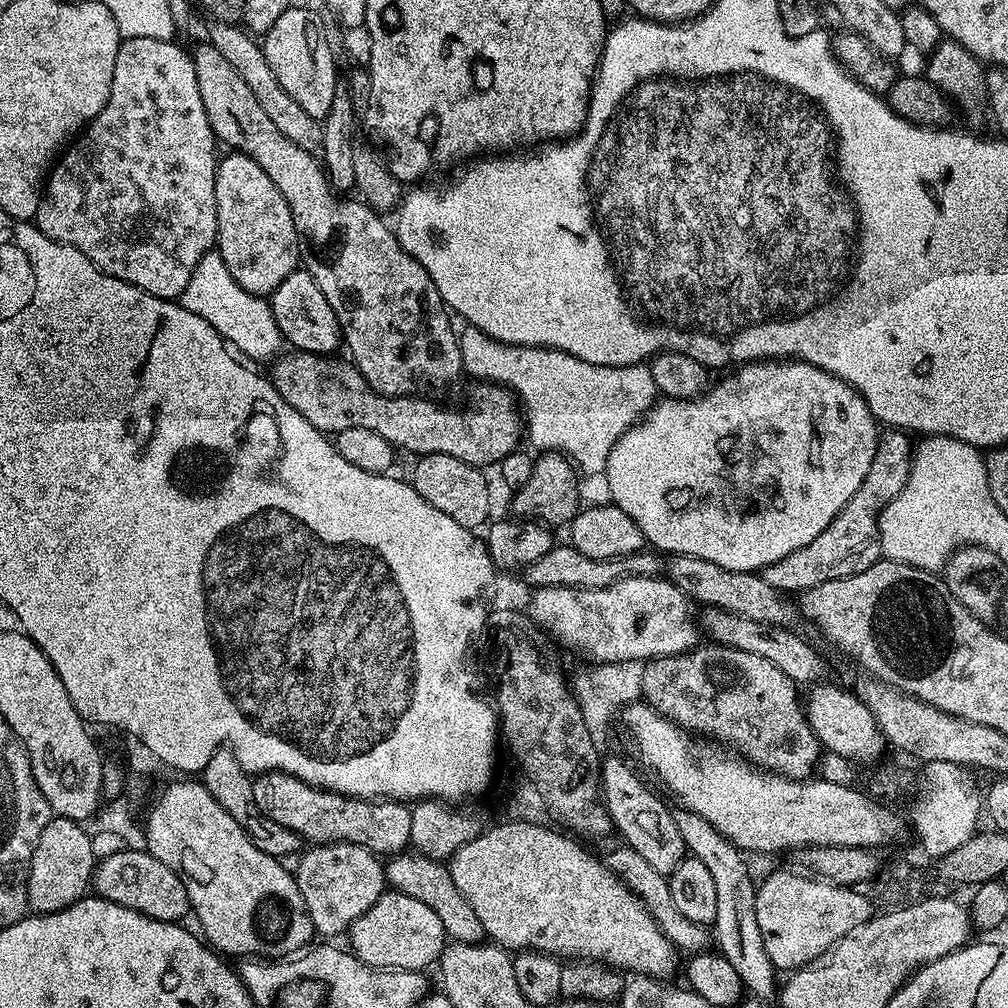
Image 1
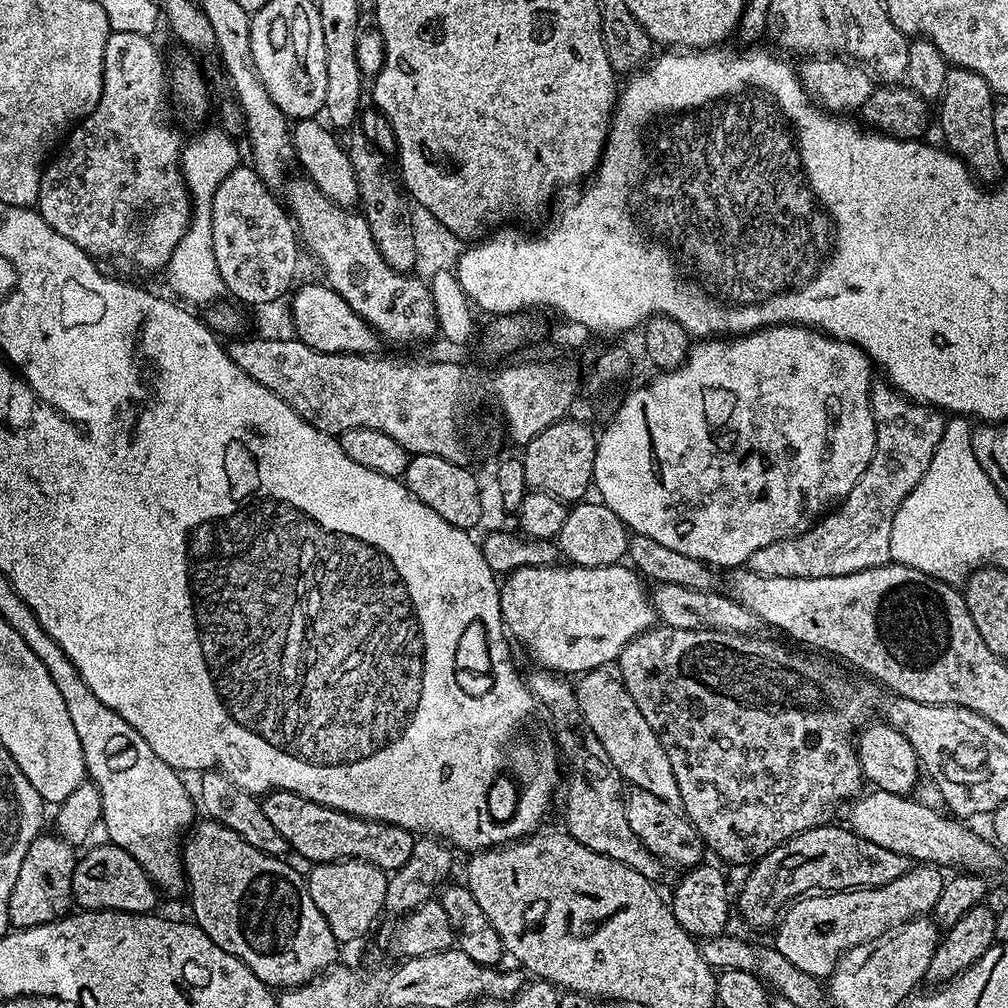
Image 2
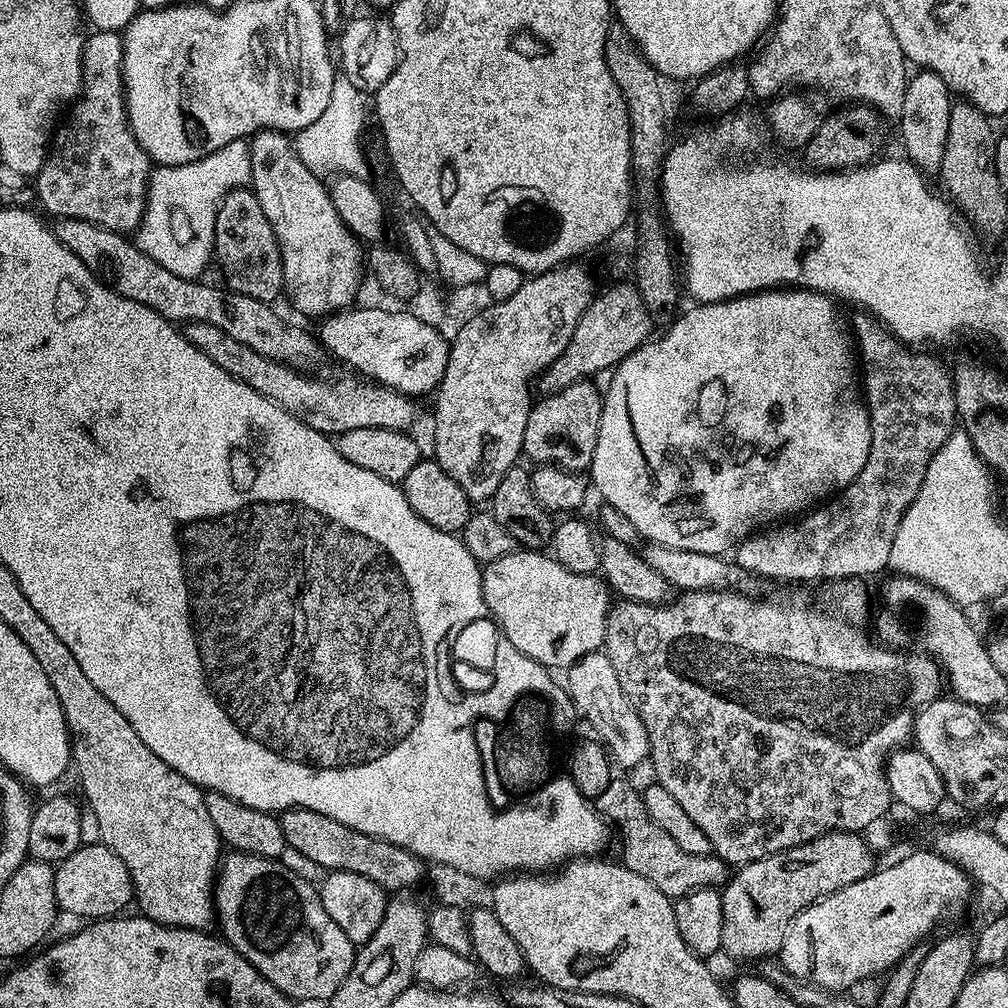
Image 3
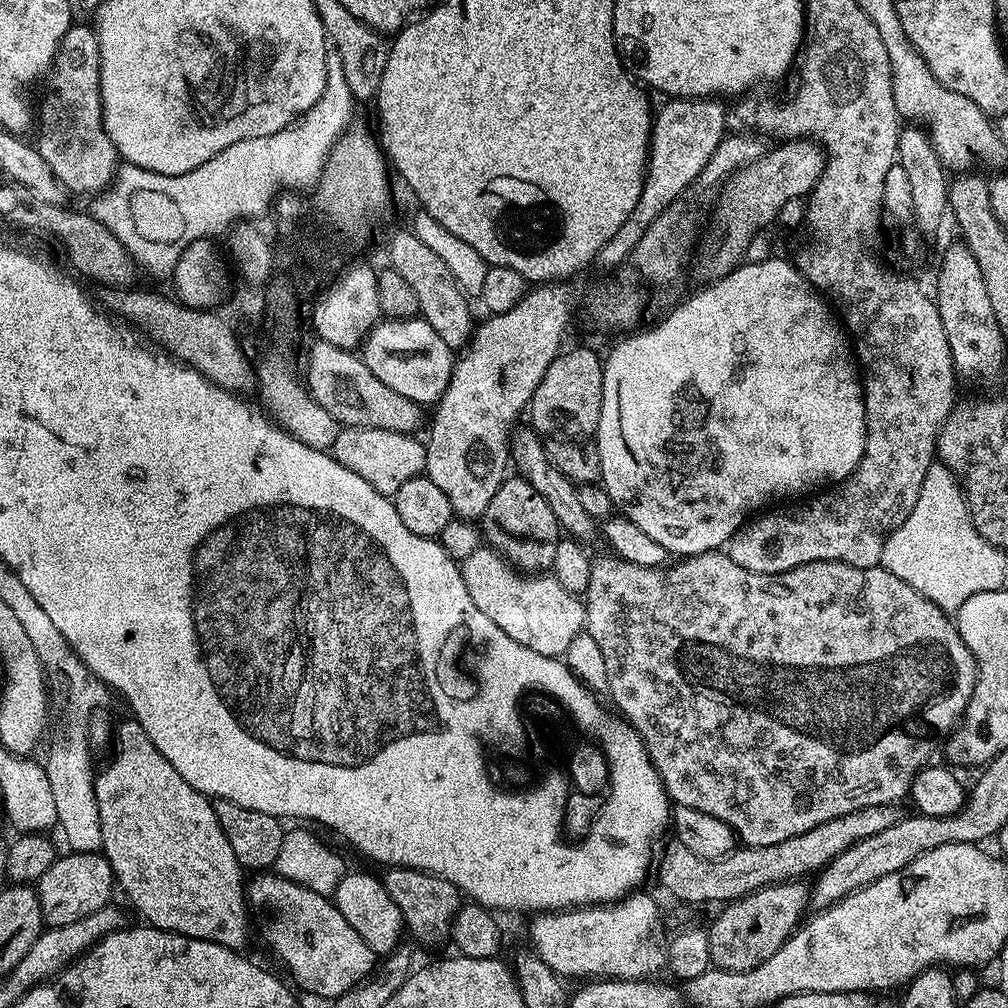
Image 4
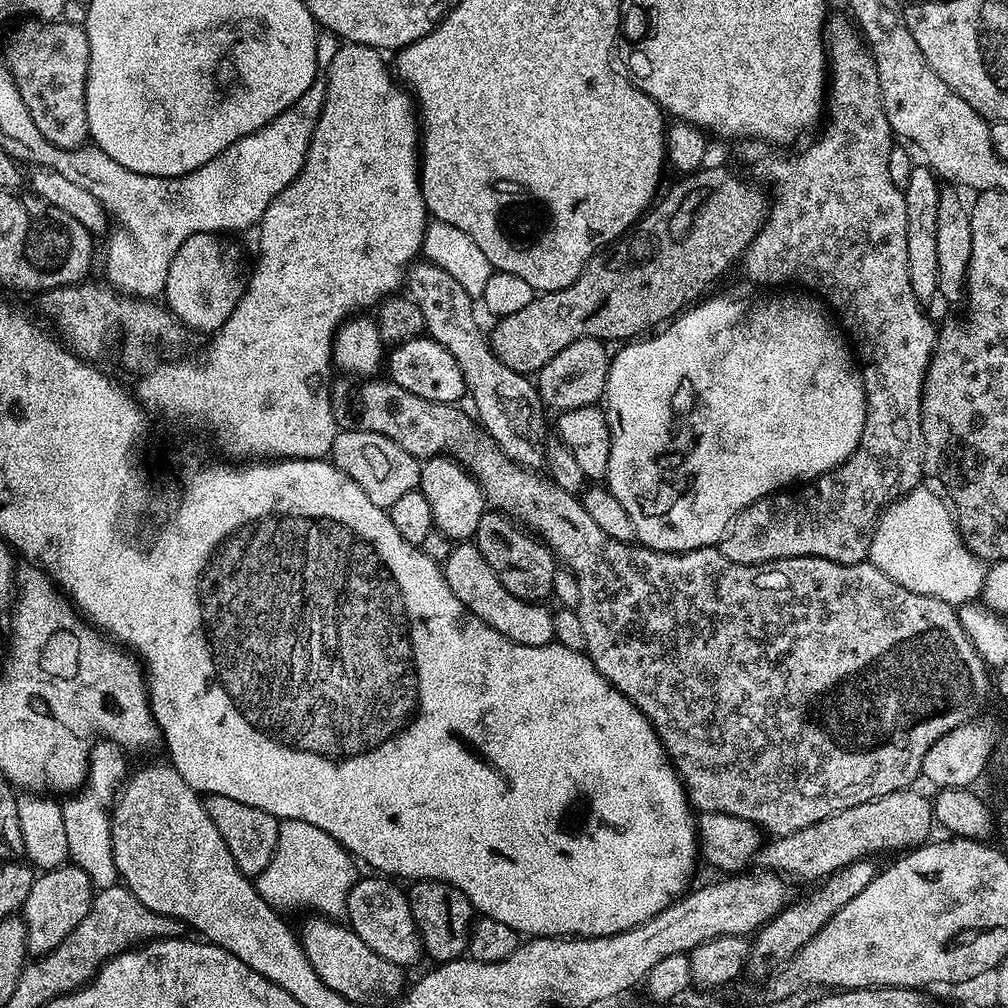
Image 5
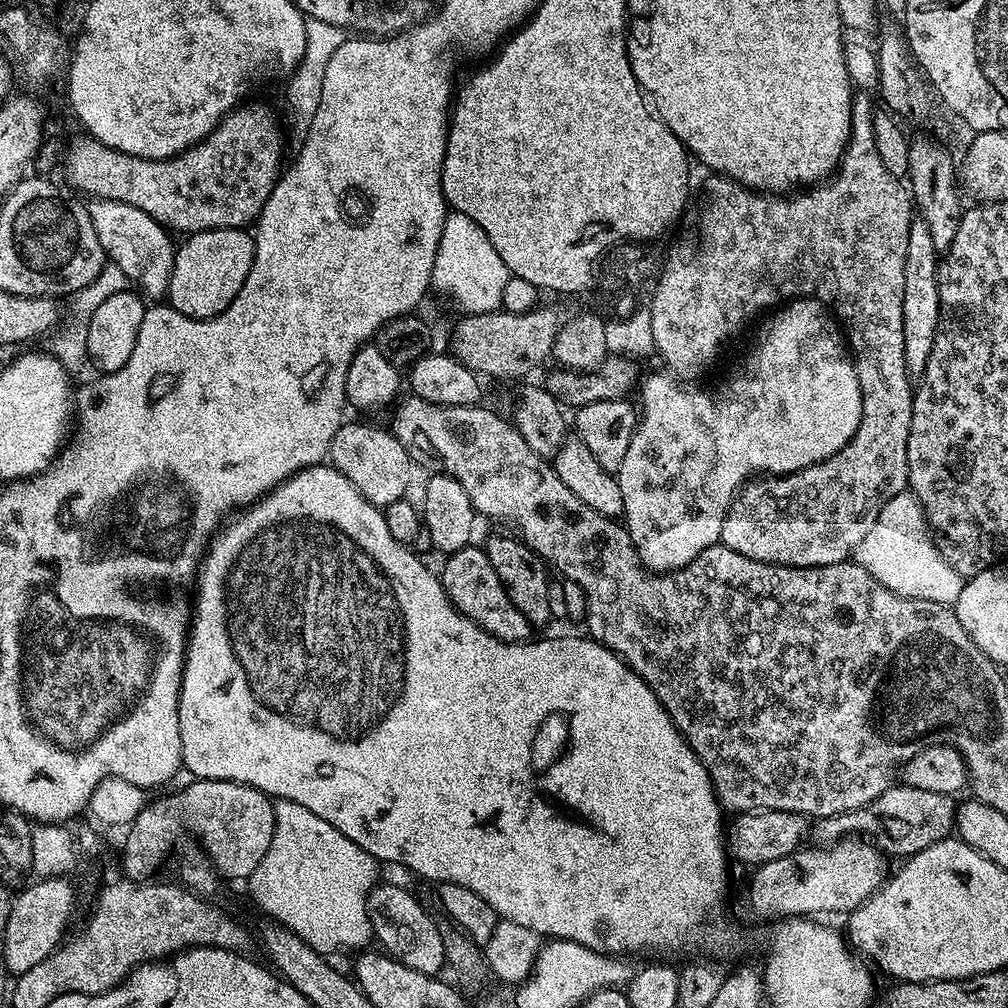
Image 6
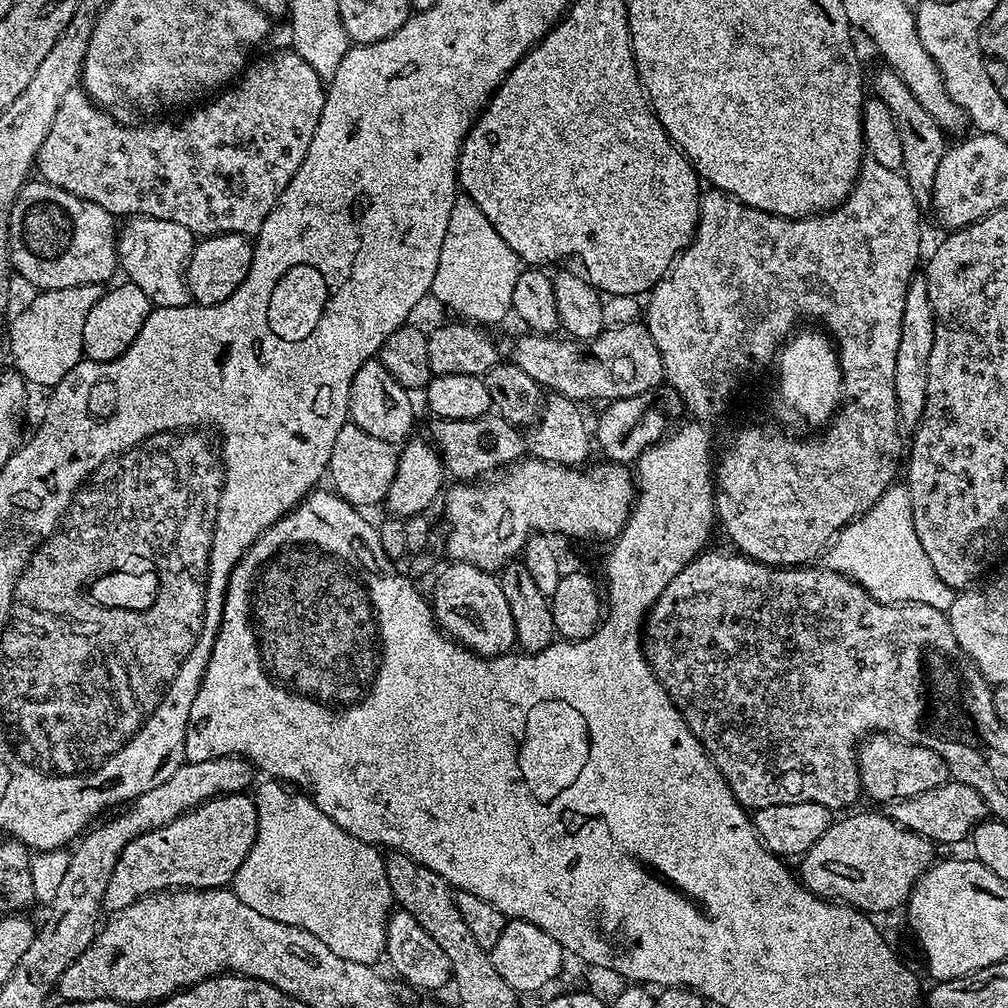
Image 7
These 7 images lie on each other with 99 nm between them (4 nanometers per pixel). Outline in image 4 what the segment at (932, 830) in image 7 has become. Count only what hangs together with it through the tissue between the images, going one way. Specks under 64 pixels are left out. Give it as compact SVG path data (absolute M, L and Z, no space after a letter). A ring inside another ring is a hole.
M878 805L868 809L859 809L857 812L851 812L846 816L839 816L830 822L824 822L808 830L806 834L800 834L794 838L788 838L786 842L780 842L774 846L764 846L762 848L749 848L747 846L737 847L735 852L726 854L722 858L702 858L698 854L686 850L686 846L675 842L669 843L670 846L664 852L664 857L659 857L658 863L654 868L654 876L660 879L660 884L676 900L681 900L684 904L712 904L716 906L723 905L725 902L740 900L749 892L756 892L759 888L765 888L771 884L783 884L785 882L796 882L801 878L808 878L811 872L813 874L824 870L842 850L846 850L851 844L856 844L862 838L870 838L870 834L878 834L878 830L886 830L894 826L898 819L897 809L893 805Z

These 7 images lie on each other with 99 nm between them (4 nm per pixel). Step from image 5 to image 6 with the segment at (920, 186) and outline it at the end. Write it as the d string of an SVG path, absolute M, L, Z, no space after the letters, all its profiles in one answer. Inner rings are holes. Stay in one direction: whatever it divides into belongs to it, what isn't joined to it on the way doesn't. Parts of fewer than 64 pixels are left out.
M913 219L910 238L906 242L906 286L902 289L902 338L904 339L904 370L918 378L926 370L934 334L940 317L940 299L936 286L938 253L930 238L930 226L922 219Z

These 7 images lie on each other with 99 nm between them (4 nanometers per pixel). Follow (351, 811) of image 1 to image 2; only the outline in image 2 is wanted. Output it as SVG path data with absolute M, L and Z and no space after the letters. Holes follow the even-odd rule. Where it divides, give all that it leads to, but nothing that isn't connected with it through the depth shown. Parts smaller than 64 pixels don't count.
M293 792L267 793L260 805L262 814L266 814L274 830L286 838L289 849L302 854L302 858L312 861L313 865L335 860L361 860L391 874L406 866L406 858L410 858L410 850L414 850L417 841L417 837L405 828L351 816L318 802L310 802L310 798L302 798Z

